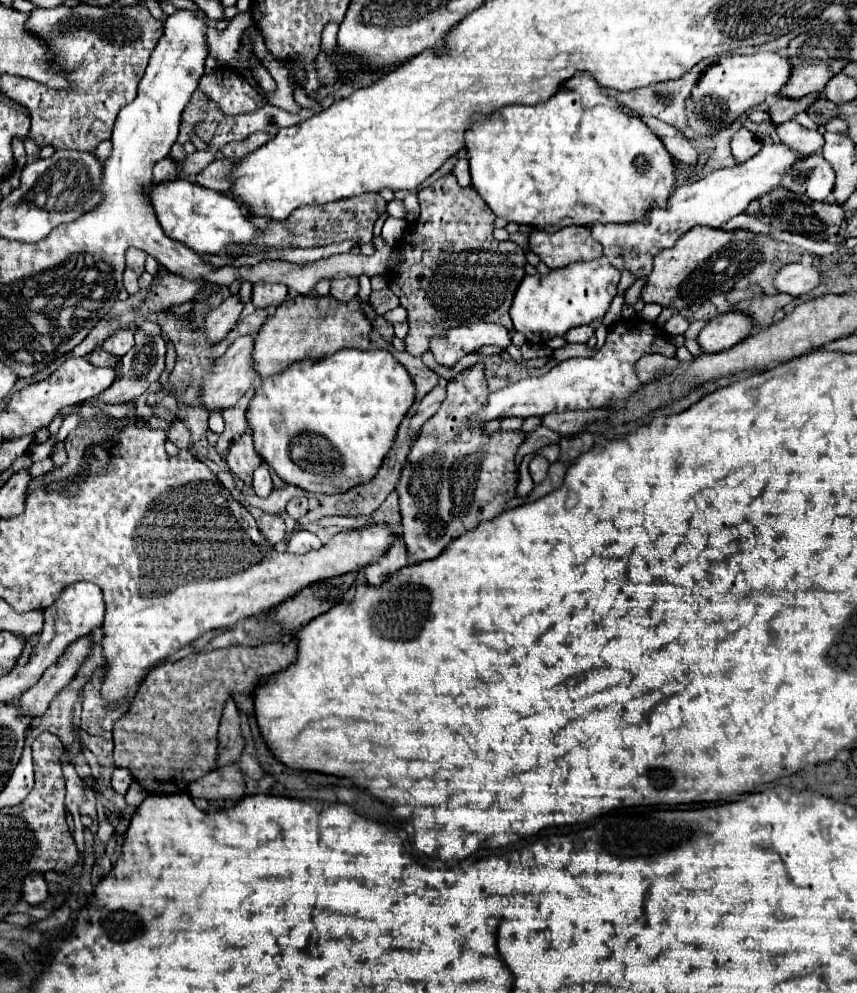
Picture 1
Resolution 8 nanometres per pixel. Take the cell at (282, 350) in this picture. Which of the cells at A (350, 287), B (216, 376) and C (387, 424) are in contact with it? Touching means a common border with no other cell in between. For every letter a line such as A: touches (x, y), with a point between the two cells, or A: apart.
A: touches (339, 300)
B: touches (254, 359)
C: touches (316, 359)

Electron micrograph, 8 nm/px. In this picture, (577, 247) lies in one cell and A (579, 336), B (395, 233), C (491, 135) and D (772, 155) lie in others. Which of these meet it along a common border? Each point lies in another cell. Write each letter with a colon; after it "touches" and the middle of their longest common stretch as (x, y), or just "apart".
A: apart
B: apart
C: touches (562, 228)
D: touches (597, 241)

